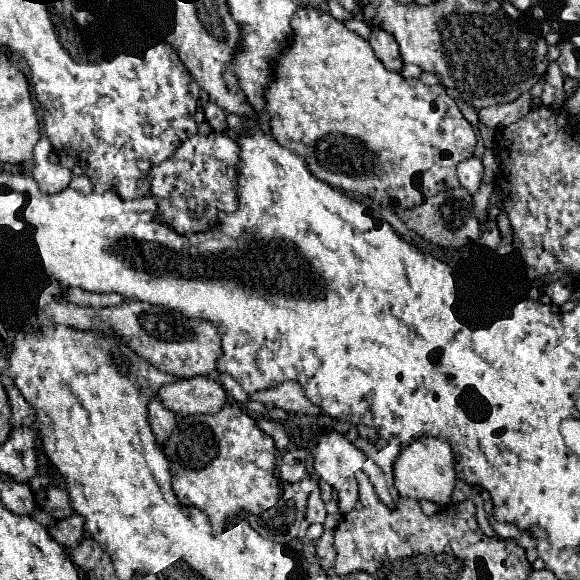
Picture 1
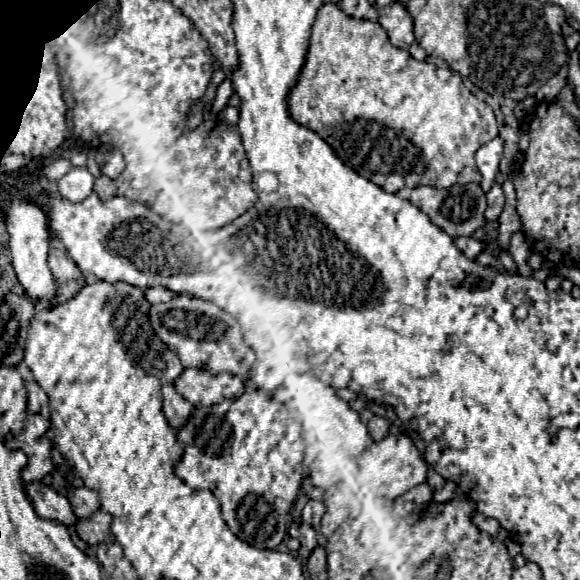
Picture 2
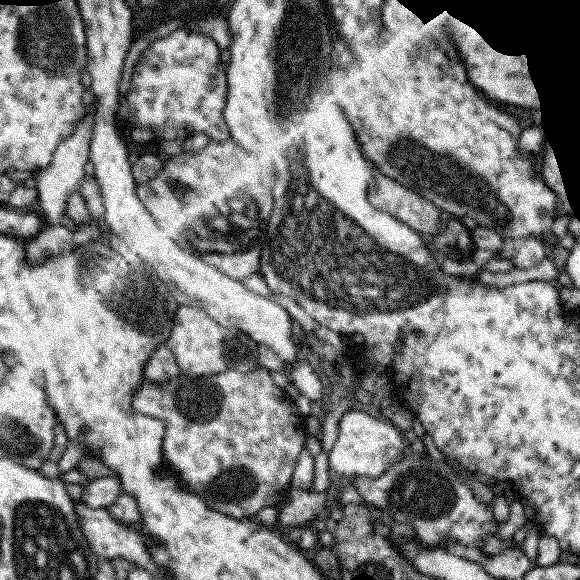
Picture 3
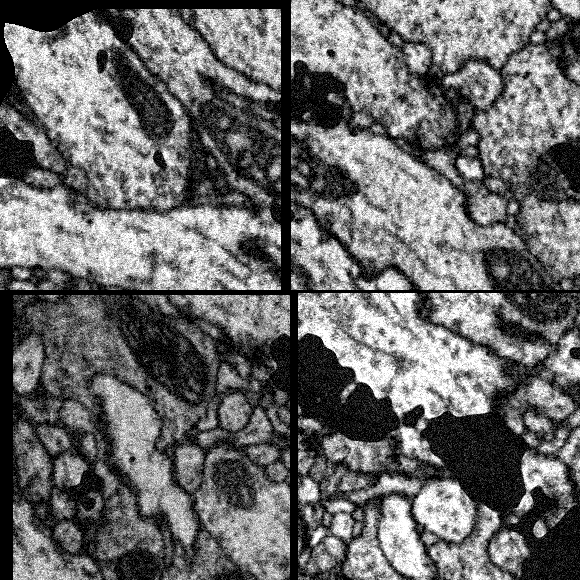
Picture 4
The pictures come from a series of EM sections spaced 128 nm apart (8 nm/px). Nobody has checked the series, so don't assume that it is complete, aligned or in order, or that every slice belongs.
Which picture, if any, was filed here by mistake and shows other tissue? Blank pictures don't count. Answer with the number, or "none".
none

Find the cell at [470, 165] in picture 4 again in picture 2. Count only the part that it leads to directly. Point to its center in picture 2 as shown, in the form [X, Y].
[487, 159]

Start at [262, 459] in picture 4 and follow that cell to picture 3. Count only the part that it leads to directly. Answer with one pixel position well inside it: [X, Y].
[418, 492]

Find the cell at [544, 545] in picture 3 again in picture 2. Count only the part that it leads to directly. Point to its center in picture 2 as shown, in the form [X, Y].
[526, 578]

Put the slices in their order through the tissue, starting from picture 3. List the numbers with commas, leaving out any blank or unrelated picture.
3, 2, 1, 4

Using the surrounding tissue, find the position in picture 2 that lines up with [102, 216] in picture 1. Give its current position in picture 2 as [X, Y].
[122, 213]

